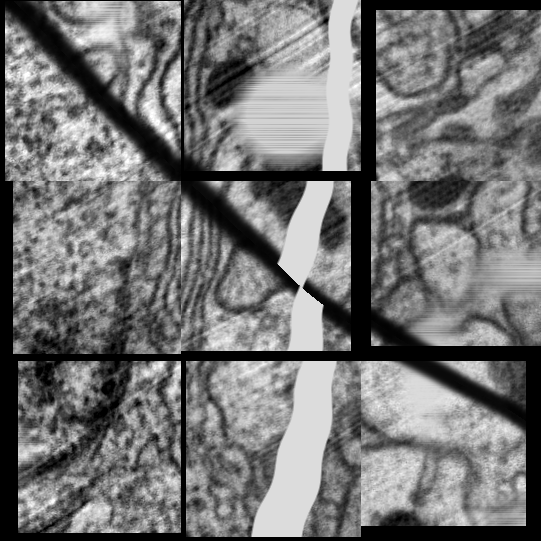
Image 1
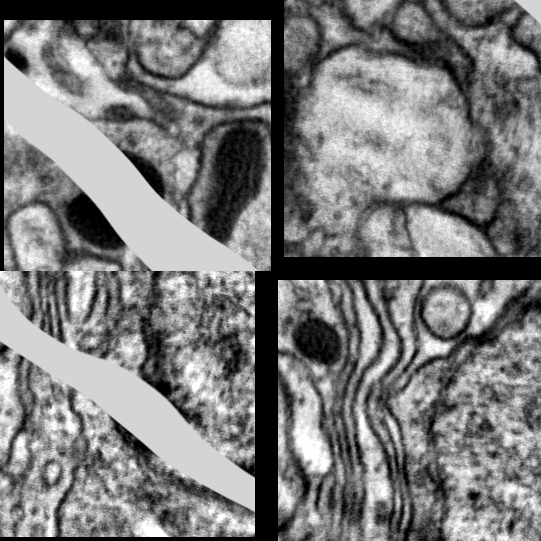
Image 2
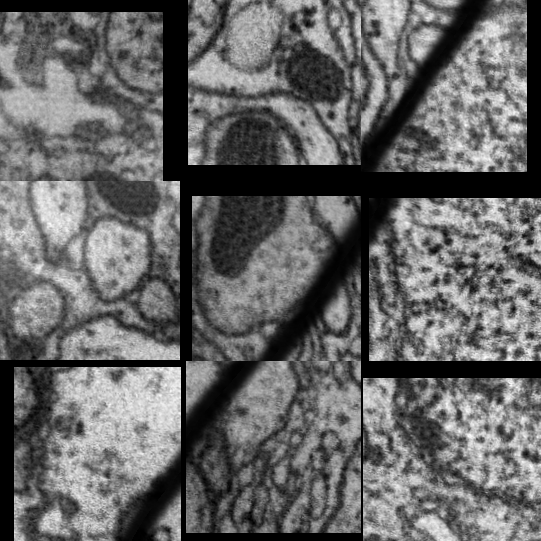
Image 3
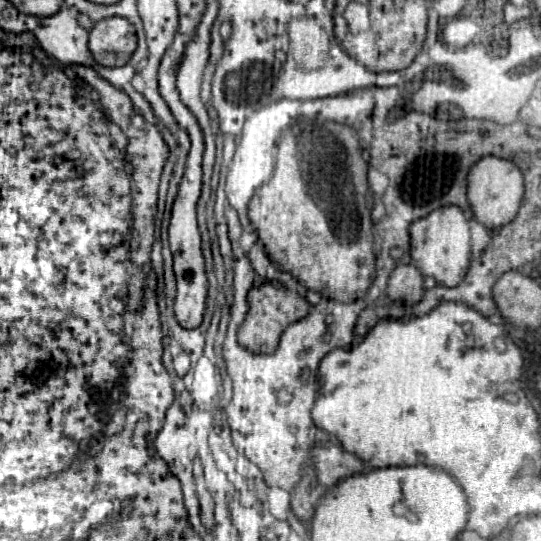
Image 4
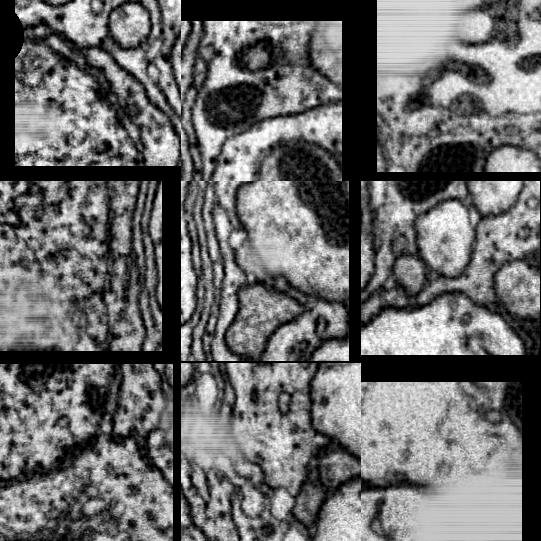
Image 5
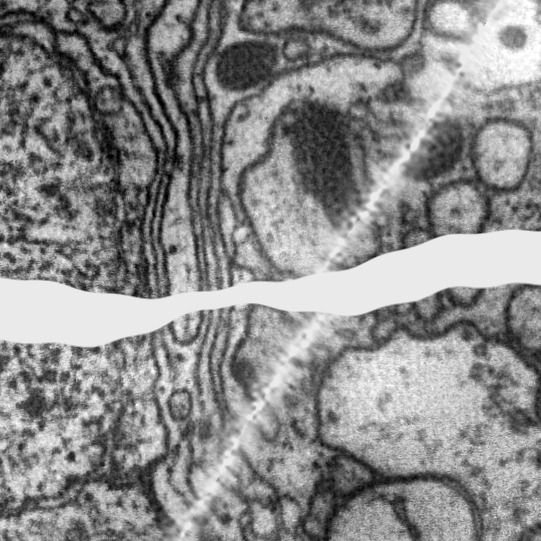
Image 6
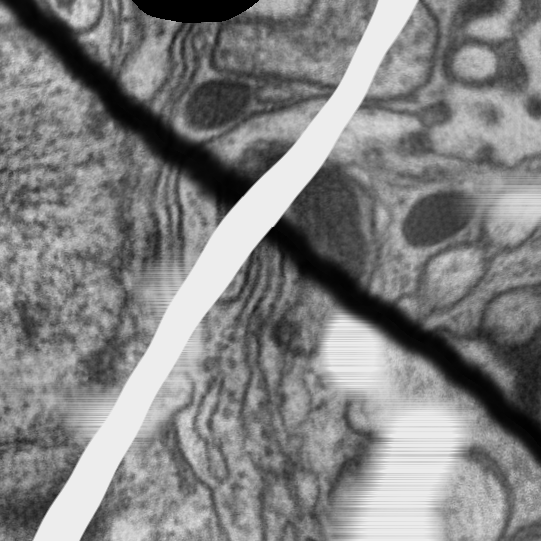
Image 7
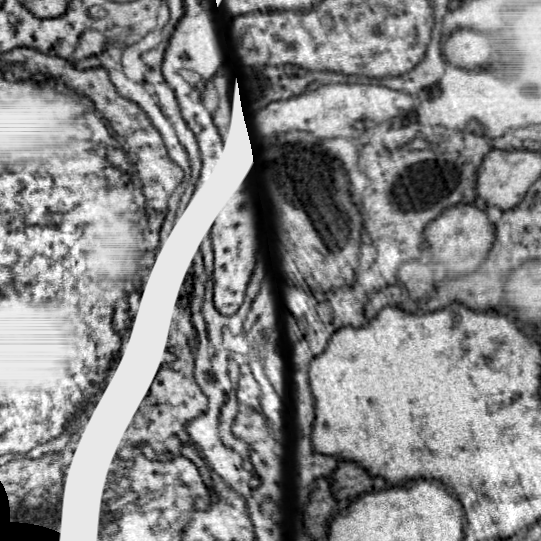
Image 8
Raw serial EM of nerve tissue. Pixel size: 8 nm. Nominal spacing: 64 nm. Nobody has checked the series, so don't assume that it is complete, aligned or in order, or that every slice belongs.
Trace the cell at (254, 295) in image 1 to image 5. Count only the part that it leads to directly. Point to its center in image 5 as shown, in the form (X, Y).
(262, 309)

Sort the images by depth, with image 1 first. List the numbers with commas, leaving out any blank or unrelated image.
1, 2, 3, 4, 5, 6, 7, 8

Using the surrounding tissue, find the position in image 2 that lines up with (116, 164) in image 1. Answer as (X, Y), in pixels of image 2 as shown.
(463, 444)

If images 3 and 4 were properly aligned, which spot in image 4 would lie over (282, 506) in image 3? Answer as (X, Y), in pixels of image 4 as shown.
(241, 530)

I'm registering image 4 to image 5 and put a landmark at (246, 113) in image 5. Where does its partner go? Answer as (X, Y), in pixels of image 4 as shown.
(265, 92)

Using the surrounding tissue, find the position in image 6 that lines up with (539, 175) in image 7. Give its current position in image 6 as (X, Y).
(518, 105)

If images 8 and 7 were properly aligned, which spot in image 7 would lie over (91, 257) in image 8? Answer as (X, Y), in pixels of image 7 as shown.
(68, 234)

